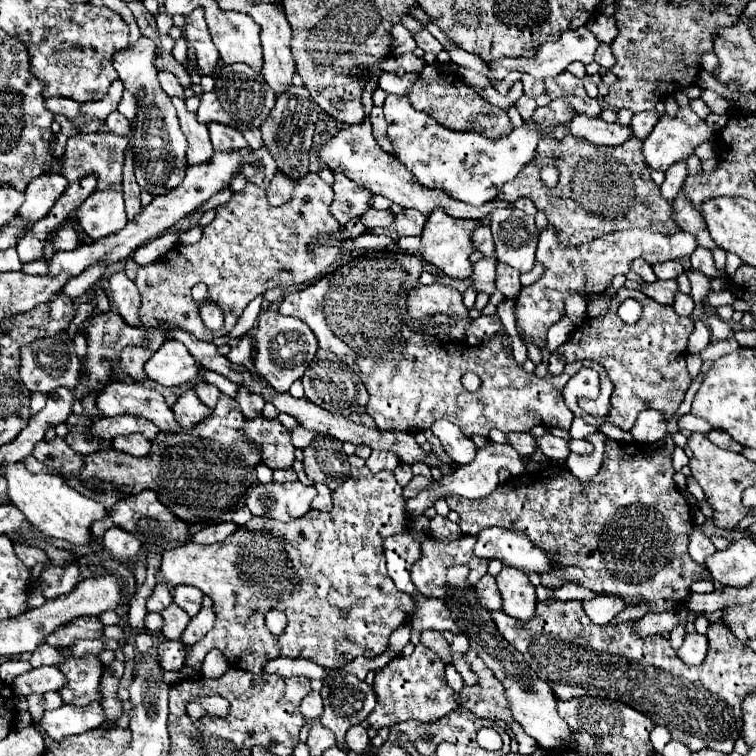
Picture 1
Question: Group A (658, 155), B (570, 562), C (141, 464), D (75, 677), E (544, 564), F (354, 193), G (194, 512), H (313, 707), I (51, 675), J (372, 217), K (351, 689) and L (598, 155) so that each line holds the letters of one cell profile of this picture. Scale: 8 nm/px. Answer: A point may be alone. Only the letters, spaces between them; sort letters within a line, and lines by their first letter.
A
B
C G
D
E
F
H
I
J
K
L

